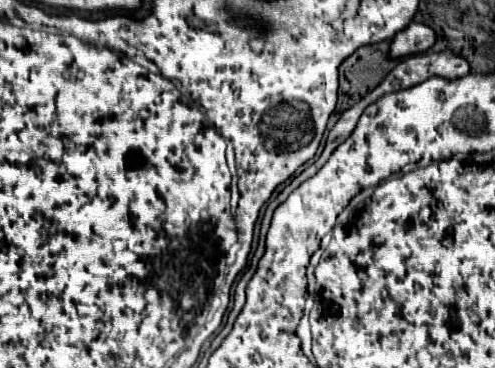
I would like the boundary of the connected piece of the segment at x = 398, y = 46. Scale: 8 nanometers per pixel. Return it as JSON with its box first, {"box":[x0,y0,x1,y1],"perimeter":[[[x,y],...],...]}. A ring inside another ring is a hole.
{"box":[391,22,435,58],"perimeter":[[[411,22],[407,28],[395,34],[391,44],[391,56],[401,58],[409,54],[421,54],[427,52],[435,44],[435,30],[429,26],[423,26],[419,22]]]}

